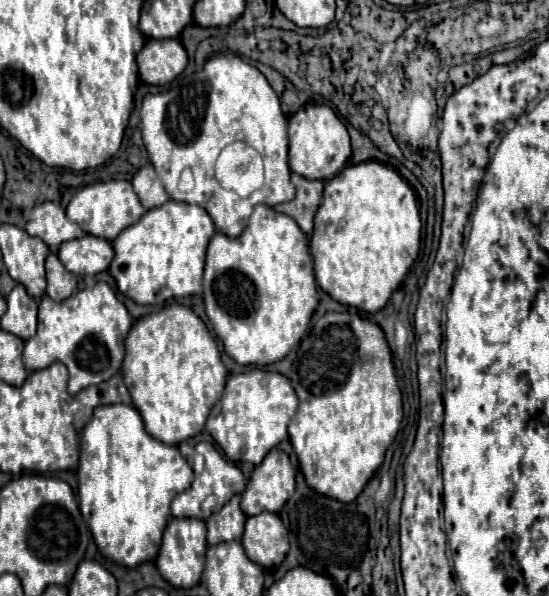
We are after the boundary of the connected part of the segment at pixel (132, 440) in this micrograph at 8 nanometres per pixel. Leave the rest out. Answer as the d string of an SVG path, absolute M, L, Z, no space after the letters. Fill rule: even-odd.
M113 404L95 408L91 422L81 432L81 456L77 478L79 510L83 520L89 524L97 548L105 558L111 558L119 566L133 568L157 556L165 526L171 518L171 500L191 486L193 472L177 446L163 444L145 432L137 408L127 404Z

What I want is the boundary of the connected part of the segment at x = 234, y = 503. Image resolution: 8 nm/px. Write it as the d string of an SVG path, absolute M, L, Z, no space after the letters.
M233 496L221 512L213 514L207 520L207 544L215 546L219 542L231 542L231 540L241 540L243 530L245 530L245 520L247 516L239 508L241 496Z

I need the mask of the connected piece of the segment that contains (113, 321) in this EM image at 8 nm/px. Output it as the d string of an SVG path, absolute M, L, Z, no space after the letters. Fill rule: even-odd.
M97 282L93 288L85 288L63 302L43 296L39 302L37 334L25 342L23 364L27 370L43 370L55 360L63 362L69 370L69 394L77 394L91 384L109 380L121 368L131 324L127 308L105 282Z

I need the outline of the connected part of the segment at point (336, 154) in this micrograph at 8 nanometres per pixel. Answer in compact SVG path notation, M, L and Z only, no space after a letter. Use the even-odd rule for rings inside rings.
M309 104L289 118L289 168L309 180L329 180L347 166L351 158L351 140L345 124L329 106Z

